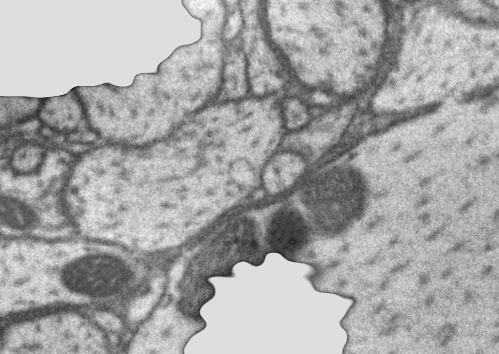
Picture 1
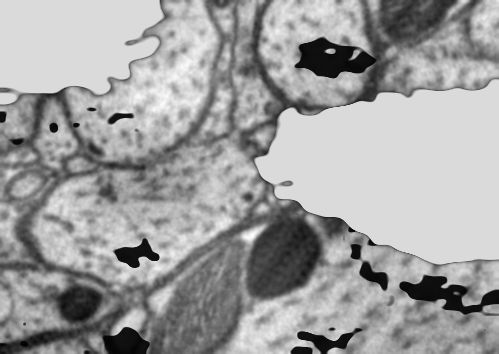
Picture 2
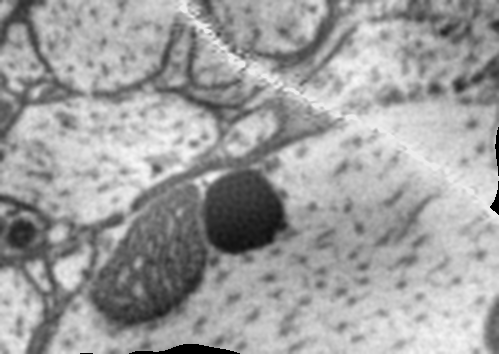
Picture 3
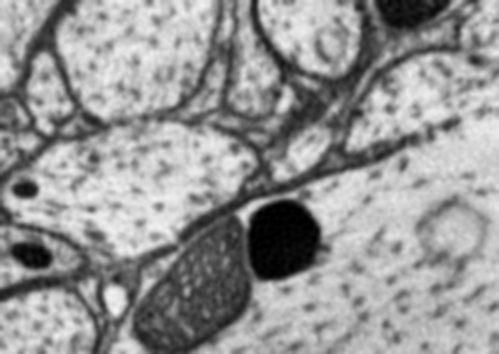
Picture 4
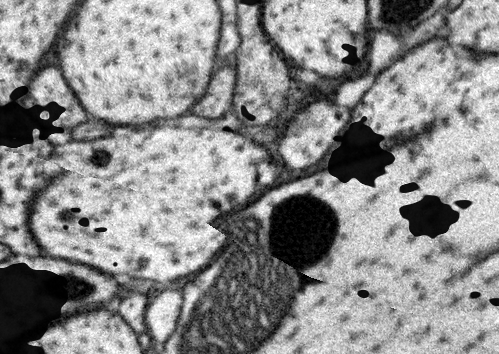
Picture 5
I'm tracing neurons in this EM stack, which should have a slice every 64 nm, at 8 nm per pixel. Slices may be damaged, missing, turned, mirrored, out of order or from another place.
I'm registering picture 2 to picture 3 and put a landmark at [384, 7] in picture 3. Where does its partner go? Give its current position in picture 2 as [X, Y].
[426, 52]

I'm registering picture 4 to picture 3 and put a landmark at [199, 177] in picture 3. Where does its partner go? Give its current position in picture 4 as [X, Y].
[244, 210]

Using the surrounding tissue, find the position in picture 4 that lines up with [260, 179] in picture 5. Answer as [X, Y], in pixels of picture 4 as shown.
[244, 182]

